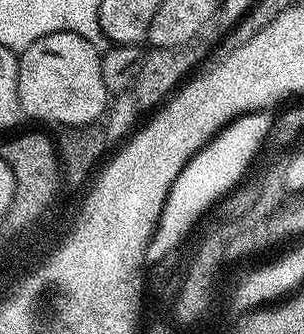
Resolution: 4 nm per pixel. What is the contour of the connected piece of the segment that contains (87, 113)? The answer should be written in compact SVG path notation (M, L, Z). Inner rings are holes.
M61 31L40 37L18 55L19 108L34 119L62 127L97 124L108 111L108 92L100 73L101 64L99 48L76 33Z

